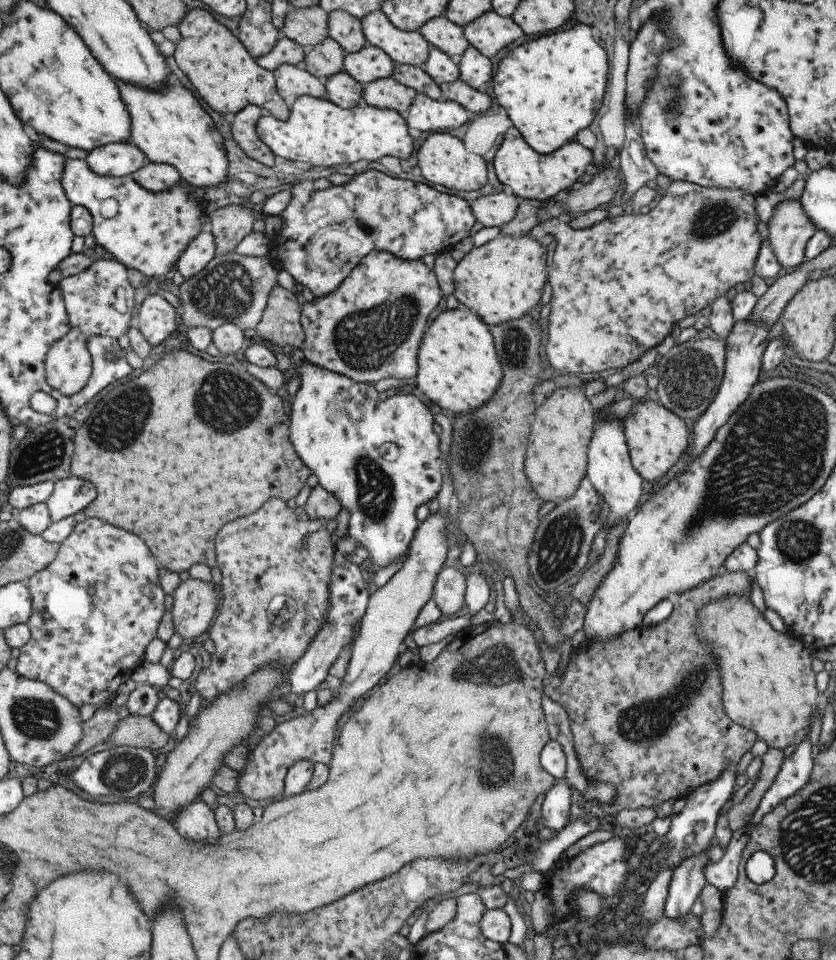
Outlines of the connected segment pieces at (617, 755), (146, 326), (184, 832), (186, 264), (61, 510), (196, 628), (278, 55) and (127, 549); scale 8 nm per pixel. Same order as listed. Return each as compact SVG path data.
M741 571L729 572L692 588L690 594L680 594L674 602L674 618L670 614L655 625L638 625L619 634L614 641L593 644L586 640L585 646L580 646L569 660L562 676L556 671L543 678L543 694L567 712L573 749L583 775L592 784L606 782L616 788L616 796L610 803L593 800L603 815L615 815L624 809L655 809L666 800L686 798L699 786L716 780L728 765L737 766L758 740L753 730L737 725L725 713L717 662L698 644L692 628L696 610L702 604L728 595L750 596L749 576Z
M162 294L148 296L138 308L137 328L152 346L171 344L171 334L178 328L178 311Z
M204 801L193 802L183 810L184 812L178 816L178 820L174 822L174 828L180 832L180 836L194 840L194 842L210 840L210 844L216 838L220 838L217 822L214 820L215 812Z
M205 229L186 247L176 263L176 269L185 279L193 277L207 267L207 264L215 257L216 242L212 232Z
M65 477L55 481L55 487L46 504L53 522L84 510L96 498L96 488L92 482L84 482L80 478Z
M186 578L173 592L172 616L175 632L183 638L202 640L218 608L218 594L212 581Z
M280 36L274 48L265 55L258 57L256 61L261 67L273 71L281 64L303 65L307 48L290 40L288 37Z
M87 517L83 522L77 523L68 535L66 540L63 540L58 549L56 558L44 570L38 571L34 576L31 576L27 582L32 597L32 610L27 625L29 626L31 637L30 640L20 649L18 656L18 666L15 669L18 674L29 679L48 683L56 692L64 695L74 706L80 708L83 704L93 704L96 708L108 704L117 695L117 690L126 680L130 679L137 666L140 666L146 654L146 646L152 642L152 639L157 637L157 630L164 616L164 591L160 586L158 577L158 569L160 566L154 564L154 556L150 554L148 546L136 538L136 534L130 534L126 530L120 530L116 526L104 524L102 520Z

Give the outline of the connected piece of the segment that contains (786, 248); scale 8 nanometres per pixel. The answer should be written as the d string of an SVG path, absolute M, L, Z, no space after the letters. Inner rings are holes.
M800 198L778 203L768 225L767 238L770 239L781 267L796 268L806 259L806 245L817 229L809 221Z

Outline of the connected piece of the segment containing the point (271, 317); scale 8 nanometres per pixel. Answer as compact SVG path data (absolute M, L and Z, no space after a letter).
M275 284L262 318L251 336L258 335L280 346L294 346L302 352L306 334L300 322L302 301L297 293Z

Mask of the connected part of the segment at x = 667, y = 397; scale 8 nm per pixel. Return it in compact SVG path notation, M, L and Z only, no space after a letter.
M721 338L689 340L674 345L658 358L654 372L658 375L658 398L680 418L694 421L706 412L717 395L725 371L726 343Z

